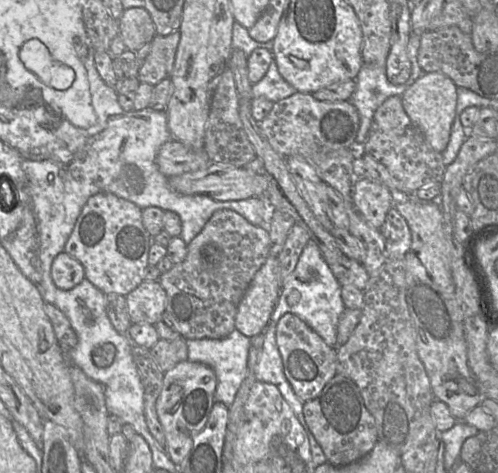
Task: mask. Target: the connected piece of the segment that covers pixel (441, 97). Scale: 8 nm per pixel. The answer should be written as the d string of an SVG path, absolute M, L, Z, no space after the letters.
M423 73L400 97L405 113L422 131L429 146L437 152L445 150L456 118L457 87L454 82L441 73Z

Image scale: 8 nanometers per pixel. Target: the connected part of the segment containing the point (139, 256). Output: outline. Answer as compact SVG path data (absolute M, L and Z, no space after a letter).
M101 192L91 196L83 206L64 252L83 265L85 279L100 291L106 295L126 296L145 281L152 238L143 225L140 207L114 194Z

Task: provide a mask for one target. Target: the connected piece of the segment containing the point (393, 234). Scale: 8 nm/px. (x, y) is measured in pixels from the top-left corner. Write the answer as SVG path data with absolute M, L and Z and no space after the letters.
M396 208L388 211L380 232L385 239L387 259L404 258L411 247L412 236L406 220Z

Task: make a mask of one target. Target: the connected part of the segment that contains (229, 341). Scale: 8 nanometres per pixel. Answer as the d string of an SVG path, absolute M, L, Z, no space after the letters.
M234 330L229 336L222 339L203 338L186 341L188 360L208 365L216 374L215 400L227 406L232 405L239 388L249 374L248 359L252 339Z

